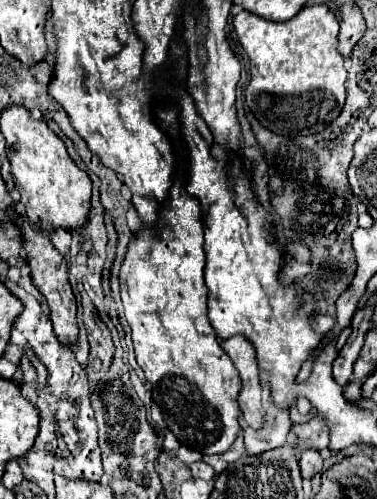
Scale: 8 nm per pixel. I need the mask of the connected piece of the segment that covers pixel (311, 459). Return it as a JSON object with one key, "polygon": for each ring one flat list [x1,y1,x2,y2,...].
{"polygon":[[315,448,303,450,301,460,299,460,299,466,301,466,301,474,307,476,307,478,311,478,311,476,315,476,317,472,321,472,321,468,323,468,323,458,321,458,319,450,315,450]]}

